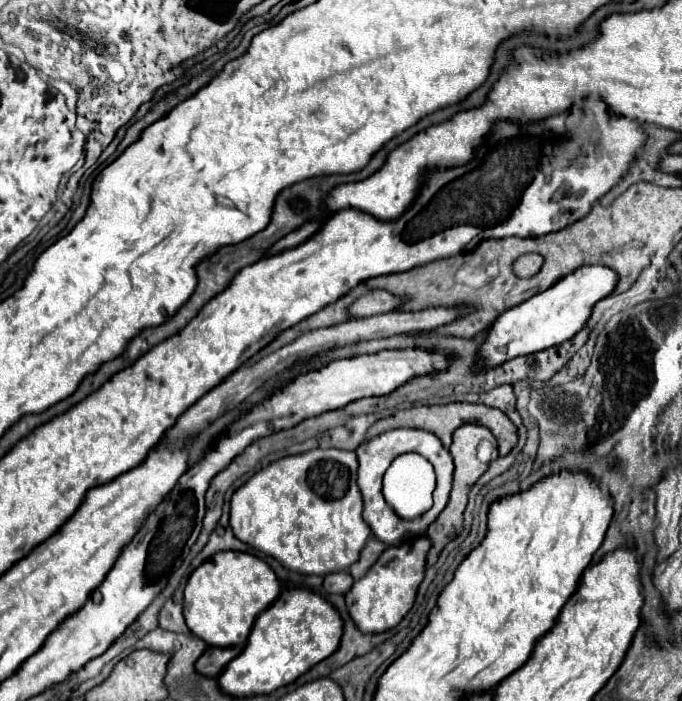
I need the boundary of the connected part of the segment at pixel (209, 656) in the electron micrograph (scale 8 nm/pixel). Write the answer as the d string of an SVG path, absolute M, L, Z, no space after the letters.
M209 648L201 658L199 662L195 664L195 668L199 670L199 674L203 676L213 676L217 678L223 668L235 658L241 654L241 648Z

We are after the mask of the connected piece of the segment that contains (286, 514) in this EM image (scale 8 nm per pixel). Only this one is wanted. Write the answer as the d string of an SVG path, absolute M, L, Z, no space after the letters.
M331 448L287 456L259 470L233 494L229 522L241 542L277 558L285 568L325 576L349 570L359 560L371 536L361 512L357 454Z

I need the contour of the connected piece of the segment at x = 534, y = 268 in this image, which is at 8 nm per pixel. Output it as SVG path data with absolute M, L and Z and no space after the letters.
M525 254L515 262L513 270L519 278L531 278L541 270L541 264L543 264L543 258L539 254Z

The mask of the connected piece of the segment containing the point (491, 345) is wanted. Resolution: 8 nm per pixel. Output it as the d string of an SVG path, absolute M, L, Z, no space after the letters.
M581 266L569 276L561 278L557 284L547 288L545 292L529 298L527 302L507 310L501 314L491 326L487 340L481 346L481 362L479 368L499 366L511 358L527 356L551 346L559 346L565 340L571 340L583 326L587 324L593 306L611 296L617 286L617 272L607 266Z

